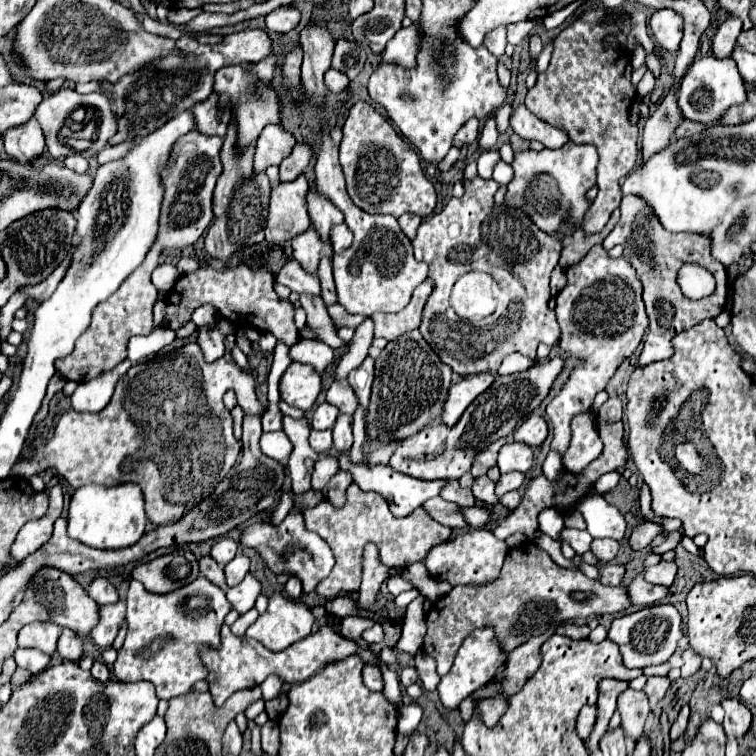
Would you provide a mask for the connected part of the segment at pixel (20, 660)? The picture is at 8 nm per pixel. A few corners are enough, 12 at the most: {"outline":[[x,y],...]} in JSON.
{"outline":[[17,649],[17,667],[33,675],[49,667],[51,655]]}

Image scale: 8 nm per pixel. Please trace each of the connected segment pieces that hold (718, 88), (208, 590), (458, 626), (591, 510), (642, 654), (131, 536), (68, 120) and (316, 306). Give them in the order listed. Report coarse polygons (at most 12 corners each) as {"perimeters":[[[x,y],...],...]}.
{"perimeters":[[[731,57],[693,61],[679,87],[683,119],[711,123],[745,101]],[[205,577],[173,593],[131,581],[119,681],[159,699],[207,677],[231,611]],[[535,543],[489,585],[427,613],[423,649],[445,675],[493,625],[505,651],[557,619],[619,613],[627,589],[561,569]],[[601,495],[583,497],[583,513],[593,537],[621,541],[625,517]],[[673,605],[613,619],[629,669],[665,663],[683,637]],[[135,483],[83,485],[67,509],[71,539],[123,549],[147,527]],[[59,89],[35,119],[53,159],[97,155],[117,133],[103,93]],[[299,295],[307,325],[333,349],[349,345],[333,331],[321,297]]]}

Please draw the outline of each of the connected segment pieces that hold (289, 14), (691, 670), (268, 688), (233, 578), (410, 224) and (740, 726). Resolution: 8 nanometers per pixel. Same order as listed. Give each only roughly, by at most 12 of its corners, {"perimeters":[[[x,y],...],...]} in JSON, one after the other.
{"perimeters":[[[293,5],[265,15],[269,31],[287,33],[297,27],[301,11]],[[688,649],[682,653],[681,676],[699,670],[702,657]],[[269,675],[260,688],[263,699],[281,695],[283,679]],[[243,553],[225,565],[229,587],[249,573],[249,557]],[[405,213],[399,227],[409,239],[417,235],[421,217]],[[723,699],[725,735],[741,739],[751,711],[739,699]]]}

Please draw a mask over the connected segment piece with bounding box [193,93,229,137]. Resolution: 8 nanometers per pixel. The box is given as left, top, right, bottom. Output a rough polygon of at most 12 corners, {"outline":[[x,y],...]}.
{"outline":[[219,97],[193,107],[199,133],[225,135],[229,121],[219,121]]}

